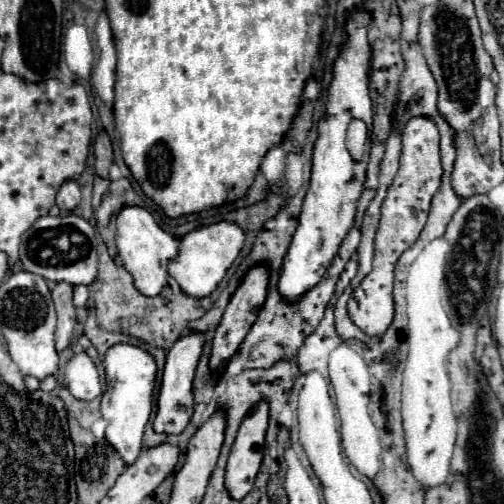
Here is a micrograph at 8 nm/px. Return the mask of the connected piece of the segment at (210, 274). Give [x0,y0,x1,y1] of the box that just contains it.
[169,221,245,299]

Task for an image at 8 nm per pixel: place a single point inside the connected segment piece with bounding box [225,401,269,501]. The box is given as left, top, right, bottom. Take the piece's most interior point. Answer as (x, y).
(247, 451)

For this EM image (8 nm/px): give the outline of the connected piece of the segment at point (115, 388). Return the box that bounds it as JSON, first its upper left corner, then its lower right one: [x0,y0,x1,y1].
[101,343,155,465]

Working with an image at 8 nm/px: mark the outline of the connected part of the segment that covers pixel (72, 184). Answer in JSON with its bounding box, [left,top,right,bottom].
[57,181,81,211]

